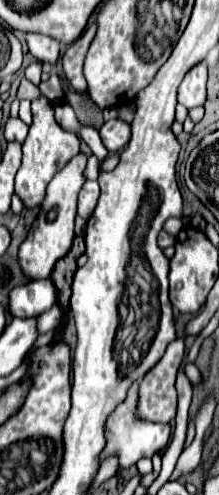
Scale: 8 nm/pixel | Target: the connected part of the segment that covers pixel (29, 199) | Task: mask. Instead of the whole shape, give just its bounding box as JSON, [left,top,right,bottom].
[16,98,80,208]

